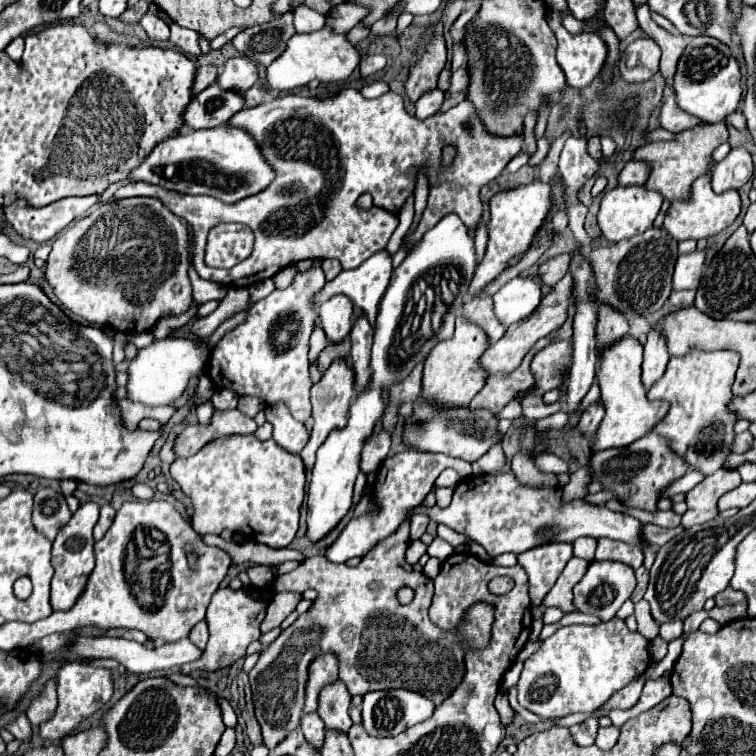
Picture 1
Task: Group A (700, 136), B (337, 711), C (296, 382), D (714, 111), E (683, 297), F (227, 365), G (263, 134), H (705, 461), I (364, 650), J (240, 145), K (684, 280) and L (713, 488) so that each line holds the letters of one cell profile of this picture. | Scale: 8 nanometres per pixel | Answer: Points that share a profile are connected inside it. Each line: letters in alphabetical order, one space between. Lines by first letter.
A
B
C F
D
E
G
H
I
J
K
L

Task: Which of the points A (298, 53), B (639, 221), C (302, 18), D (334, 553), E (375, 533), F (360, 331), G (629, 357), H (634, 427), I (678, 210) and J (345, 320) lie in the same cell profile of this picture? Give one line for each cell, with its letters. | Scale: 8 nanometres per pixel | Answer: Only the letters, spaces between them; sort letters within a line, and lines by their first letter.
A
B
C
D E
F
G H
I
J

